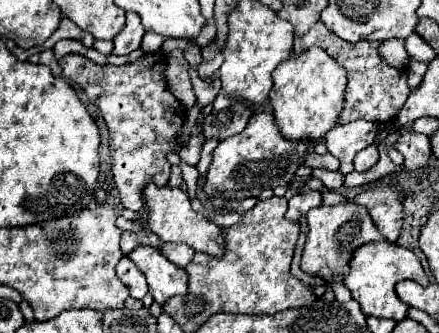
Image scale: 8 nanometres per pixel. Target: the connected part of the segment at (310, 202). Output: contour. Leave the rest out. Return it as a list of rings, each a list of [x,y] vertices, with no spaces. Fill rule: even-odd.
[[[305,191],[305,193],[297,193],[289,199],[289,209],[285,213],[285,217],[289,221],[297,221],[299,217],[307,215],[309,209],[319,207],[321,205],[321,193],[319,191]]]

